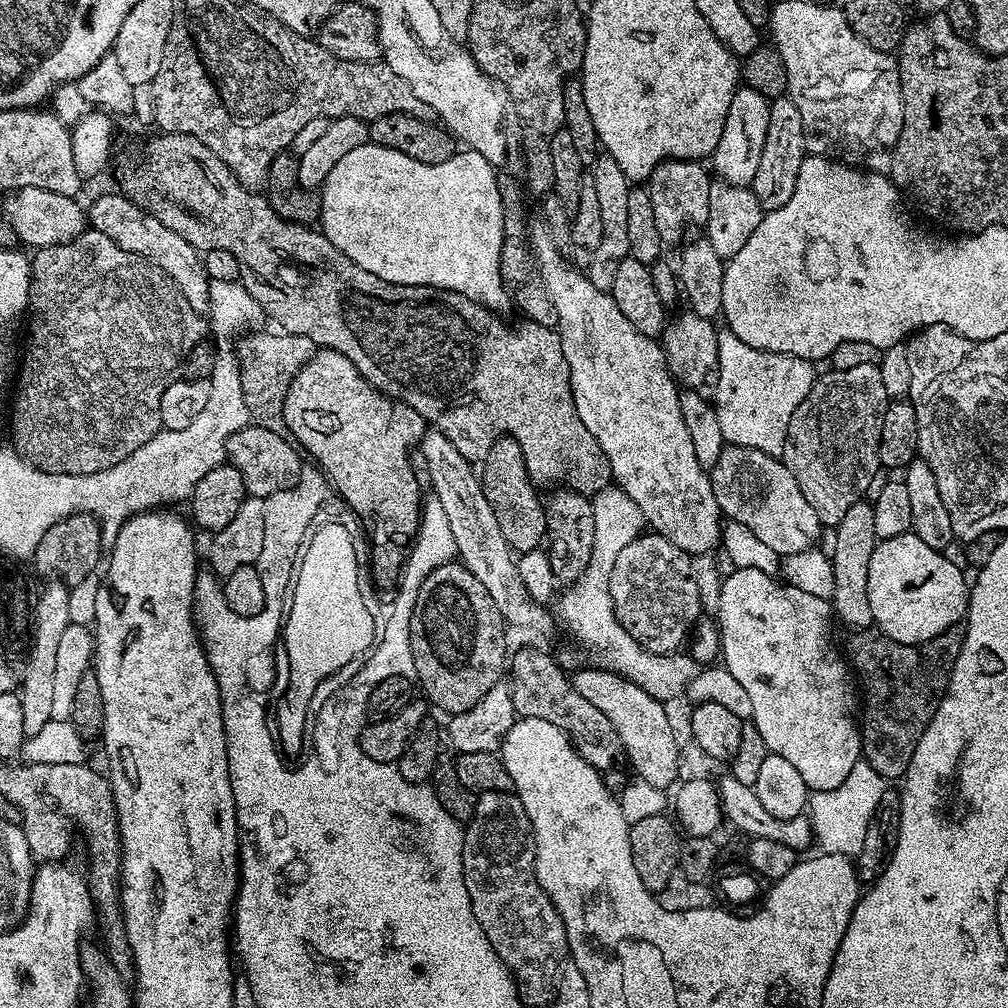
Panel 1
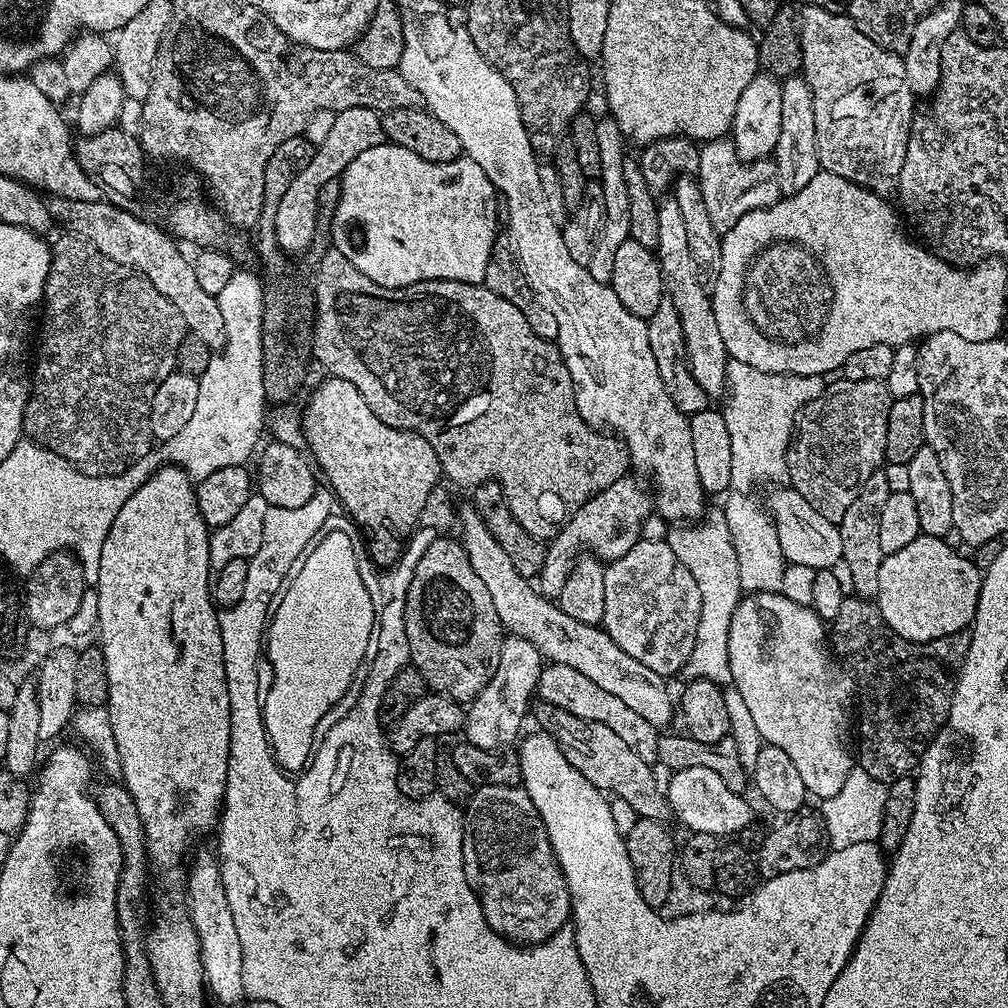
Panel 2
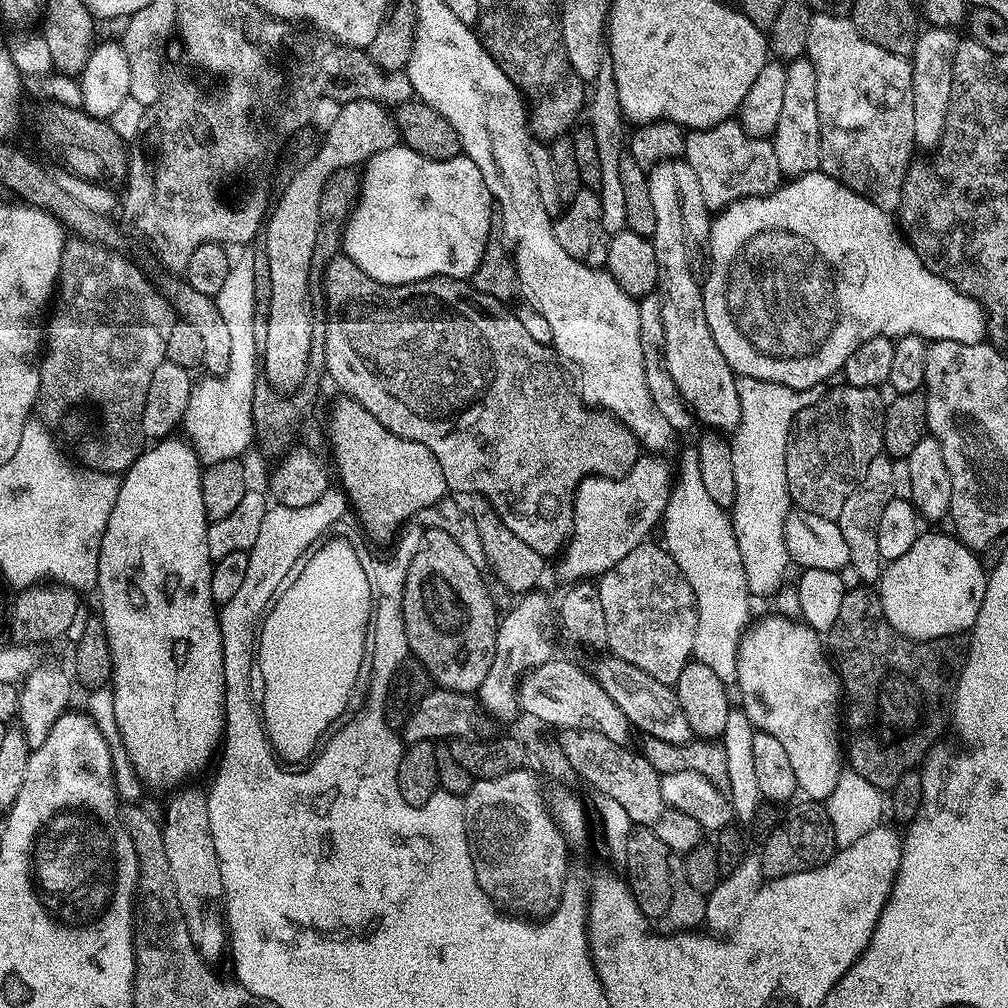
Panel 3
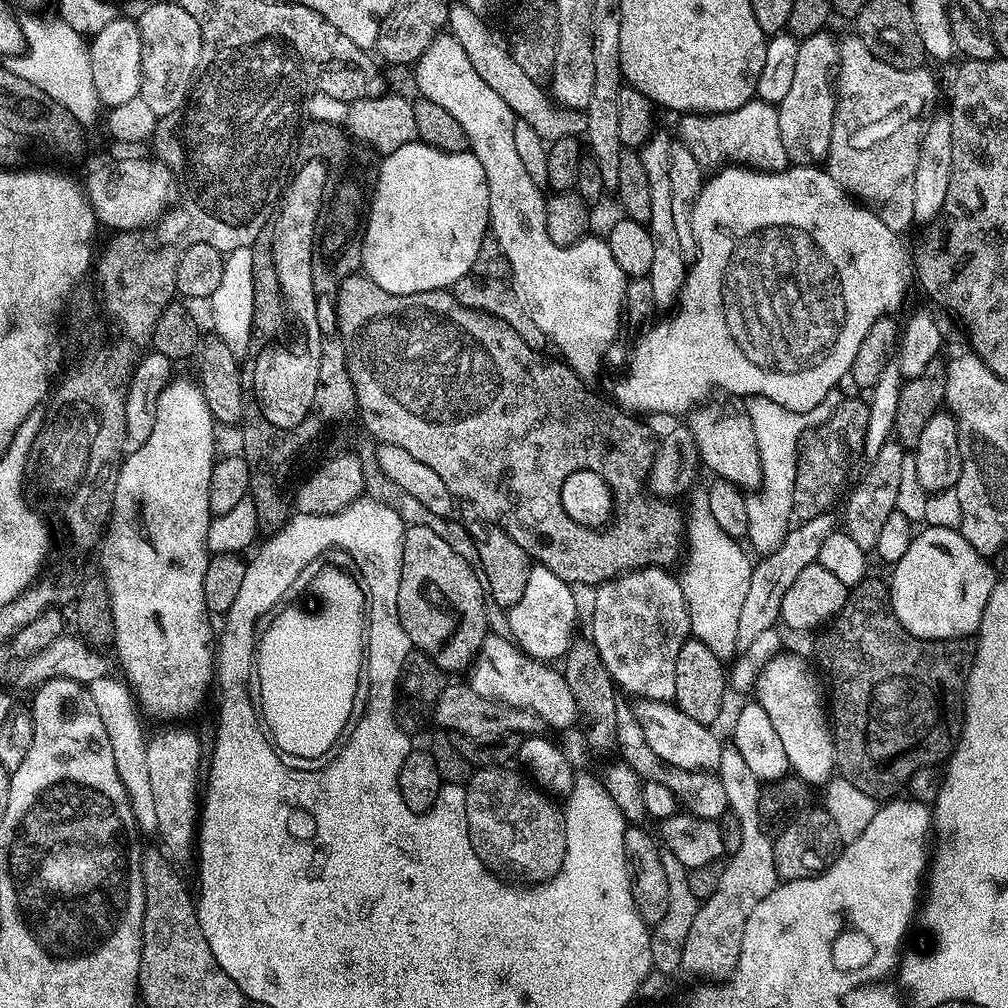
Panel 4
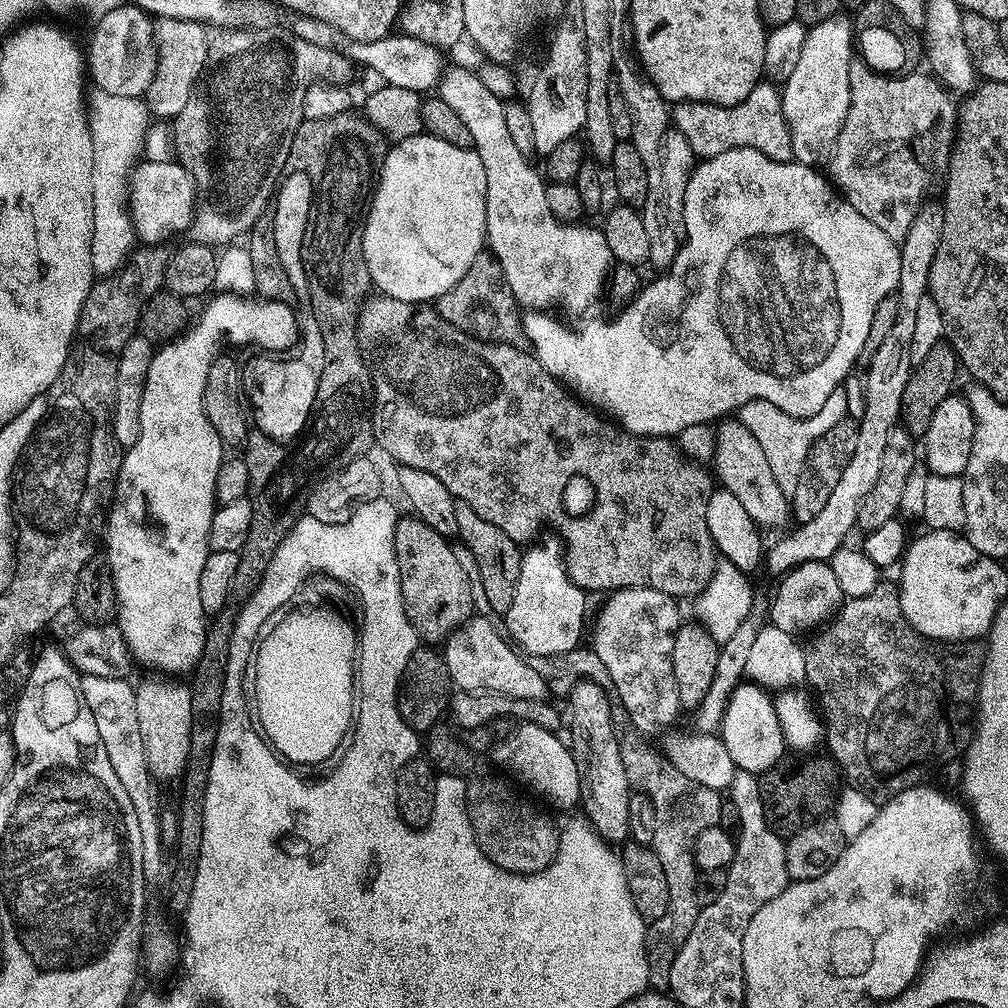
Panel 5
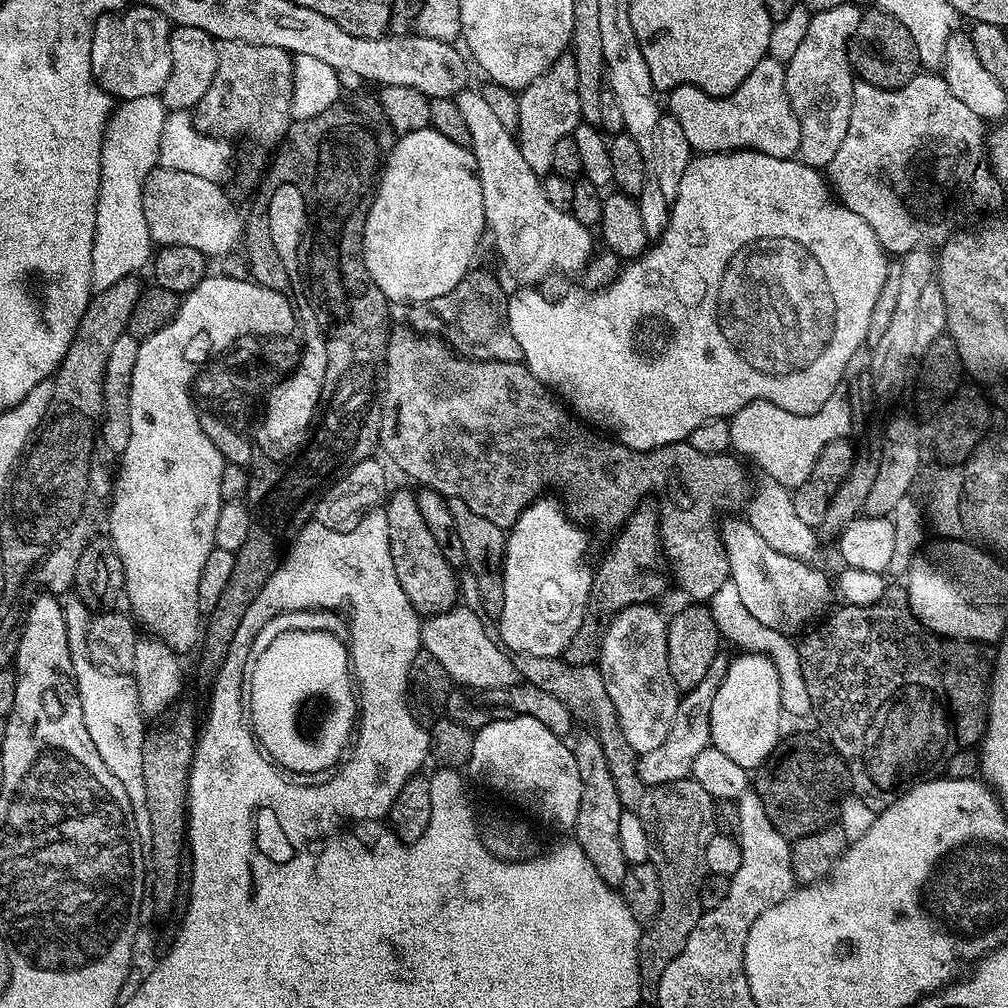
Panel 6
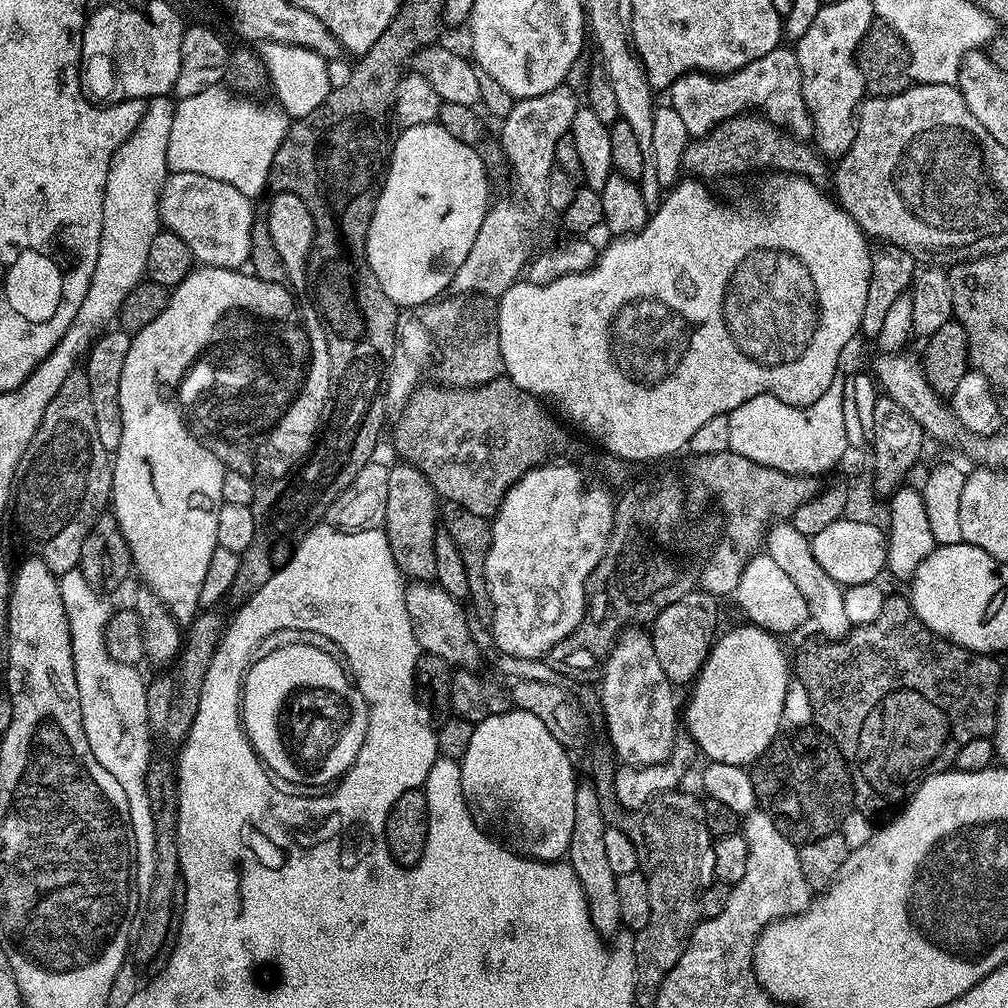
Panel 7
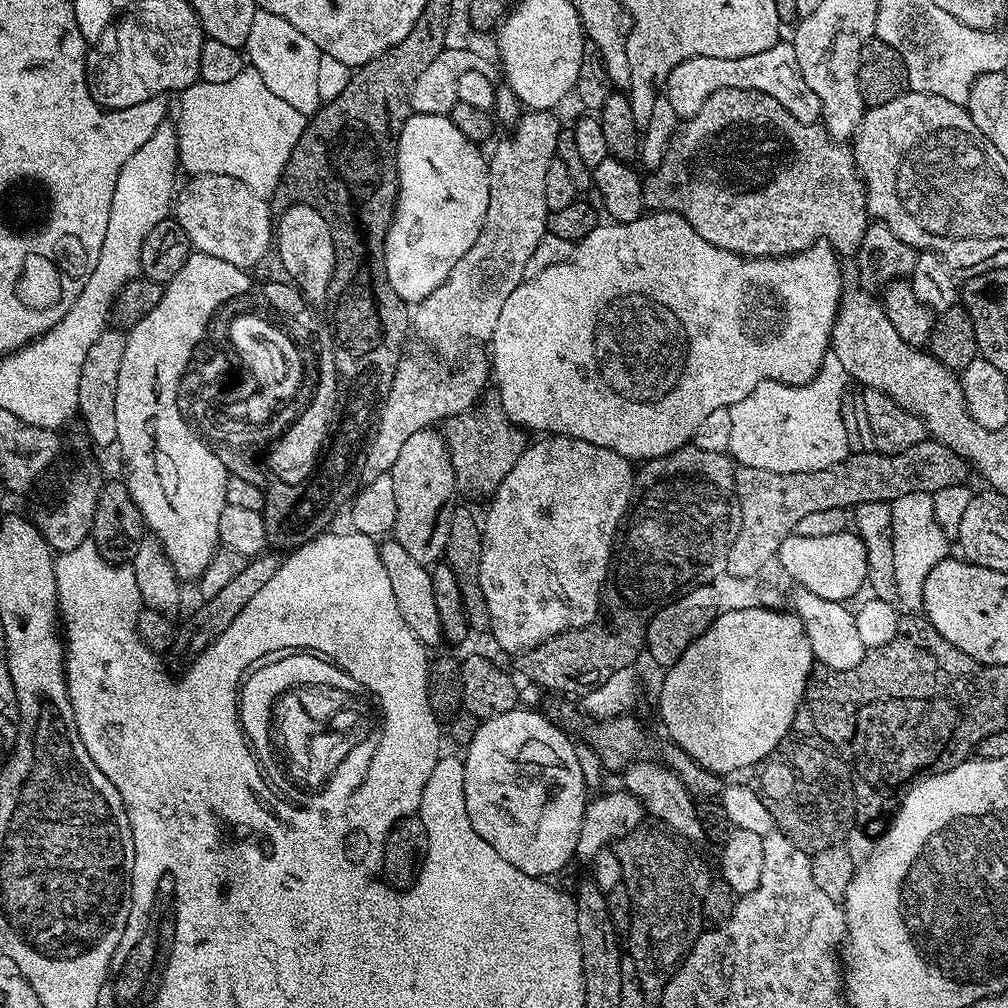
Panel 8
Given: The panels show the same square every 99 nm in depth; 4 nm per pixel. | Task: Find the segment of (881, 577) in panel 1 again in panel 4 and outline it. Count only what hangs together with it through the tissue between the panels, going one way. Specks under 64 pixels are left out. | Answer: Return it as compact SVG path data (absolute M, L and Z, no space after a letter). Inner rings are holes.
M955 527L922 528L913 535L910 550L891 569L892 613L906 631L923 640L971 637L980 631L986 602L998 579L997 569Z

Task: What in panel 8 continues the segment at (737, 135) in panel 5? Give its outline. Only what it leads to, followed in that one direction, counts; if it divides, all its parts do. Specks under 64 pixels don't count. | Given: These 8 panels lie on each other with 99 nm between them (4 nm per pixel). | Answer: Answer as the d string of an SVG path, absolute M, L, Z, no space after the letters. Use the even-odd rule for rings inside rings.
M781 42L770 46L770 50L762 50L762 54L746 54L746 58L690 58L678 62L678 66L674 66L674 70L670 70L668 82L666 85L666 95L668 104L674 110L674 114L681 121L694 118L694 114L698 114L698 110L702 110L702 102L706 102L706 98L710 98L710 94L714 94L718 90L726 90L727 88L749 88L750 90L758 90L759 92L767 92L769 97L776 98L780 95L779 103L792 109L794 118L798 118L798 122L803 124L815 124L820 120L820 103L814 95L805 95L805 100L800 100L800 96L796 92L792 92L792 88L784 80L794 80L794 82L802 81L802 70L798 70L798 58L794 54L794 46L791 42Z

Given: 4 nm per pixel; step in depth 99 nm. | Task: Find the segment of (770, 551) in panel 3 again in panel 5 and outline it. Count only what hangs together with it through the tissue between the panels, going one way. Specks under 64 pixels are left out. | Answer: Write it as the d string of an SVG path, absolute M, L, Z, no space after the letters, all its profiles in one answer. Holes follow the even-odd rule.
M843 387L832 389L828 404L822 406L818 414L801 420L778 410L774 402L765 400L751 400L738 409L738 419L744 423L746 430L750 430L750 434L754 434L754 438L758 438L758 446L762 446L766 462L770 462L770 471L774 473L774 479L789 498L794 494L794 490L798 490L798 478L802 478L802 470L808 461L808 452L812 449L813 442L822 438L822 434L826 434L830 426L845 419L847 412L844 411L848 408L848 396L844 391Z

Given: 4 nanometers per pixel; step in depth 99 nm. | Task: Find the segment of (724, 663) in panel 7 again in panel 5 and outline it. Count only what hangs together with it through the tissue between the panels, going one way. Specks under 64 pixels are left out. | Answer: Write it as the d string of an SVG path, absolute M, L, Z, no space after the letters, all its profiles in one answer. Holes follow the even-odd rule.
M751 682L737 684L728 699L728 709L724 711L724 722L718 729L718 735L724 741L726 750L730 750L730 758L735 761L739 771L763 774L781 763L779 760L786 753L786 745L773 704L773 697Z

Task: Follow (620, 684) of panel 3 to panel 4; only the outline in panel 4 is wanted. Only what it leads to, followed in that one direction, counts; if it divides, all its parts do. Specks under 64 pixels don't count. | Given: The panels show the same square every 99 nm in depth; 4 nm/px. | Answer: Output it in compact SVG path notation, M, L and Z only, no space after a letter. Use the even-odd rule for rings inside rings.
M637 699L631 705L636 721L642 726L642 734L646 734L646 742L650 742L650 750L658 754L670 766L679 768L694 768L697 770L716 770L720 767L720 749L722 741L712 733L713 729L707 724L694 722L675 703Z

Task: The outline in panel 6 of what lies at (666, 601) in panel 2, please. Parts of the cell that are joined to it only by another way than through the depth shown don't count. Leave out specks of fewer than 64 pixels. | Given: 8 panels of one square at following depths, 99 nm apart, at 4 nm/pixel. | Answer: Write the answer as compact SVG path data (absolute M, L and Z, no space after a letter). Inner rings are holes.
M635 604L626 607L615 616L614 622L607 628L600 648L598 667L605 682L606 692L615 708L617 725L624 740L636 754L657 749L666 740L679 704L680 689L670 675L669 652L666 650L667 621L667 617L663 617L655 605Z

